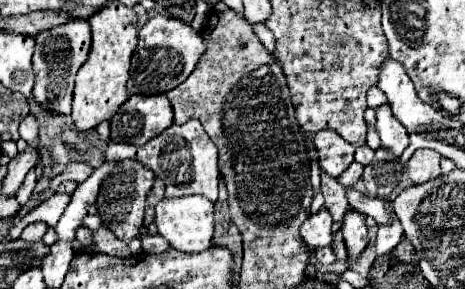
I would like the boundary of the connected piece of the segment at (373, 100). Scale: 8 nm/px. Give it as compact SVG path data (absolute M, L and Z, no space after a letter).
M370 88L370 90L368 90L368 106L370 106L372 110L376 110L376 108L380 108L380 106L384 106L384 104L388 104L386 94L384 94L380 88Z

